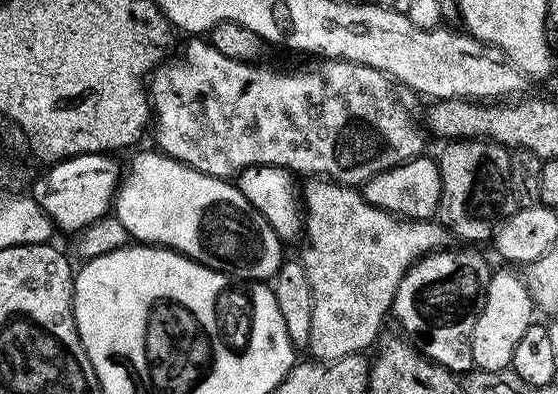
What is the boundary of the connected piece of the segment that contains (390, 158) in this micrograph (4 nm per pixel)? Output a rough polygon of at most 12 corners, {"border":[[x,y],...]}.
{"border":[[193,40],[147,82],[156,149],[207,176],[360,187],[426,153],[375,68]]}

